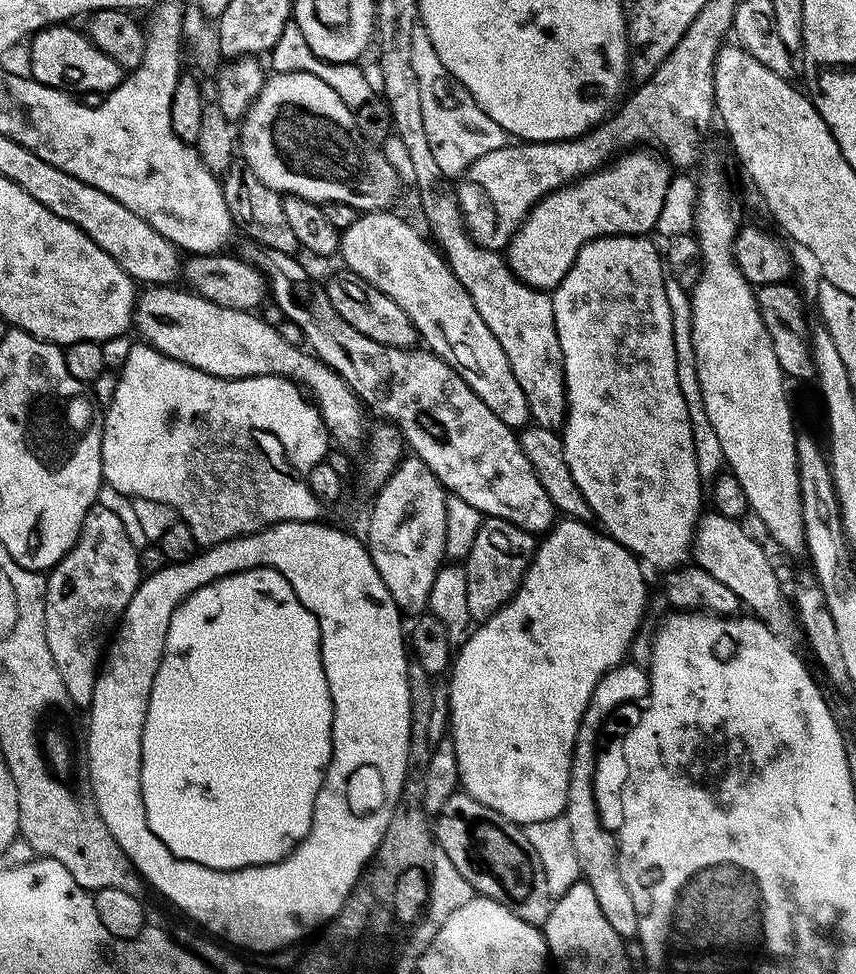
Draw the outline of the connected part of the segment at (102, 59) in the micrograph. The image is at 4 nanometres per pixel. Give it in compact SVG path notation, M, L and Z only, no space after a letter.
M62 23L43 28L31 37L32 49L28 52L28 64L32 67L30 76L39 83L58 89L63 89L69 86L68 84L73 84L76 88L111 89L117 79L117 65L113 64L112 59L105 52L101 52L81 29L79 32L72 27L76 26Z

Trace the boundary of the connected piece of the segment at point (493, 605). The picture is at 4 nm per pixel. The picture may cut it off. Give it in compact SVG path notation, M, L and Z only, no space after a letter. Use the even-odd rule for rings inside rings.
M490 516L481 519L478 534L474 534L474 546L470 546L470 554L462 564L466 574L466 610L473 621L488 620L512 598L520 586L524 571L528 569L533 551L533 533L502 518Z

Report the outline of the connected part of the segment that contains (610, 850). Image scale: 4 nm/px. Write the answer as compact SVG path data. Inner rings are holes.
M625 662L611 668L594 686L594 694L584 711L580 729L576 735L577 749L585 752L588 757L584 764L573 762L570 766L570 782L568 797L564 807L566 822L570 822L570 839L574 841L574 854L578 854L578 866L583 883L594 890L606 922L619 936L632 938L638 930L638 914L634 911L634 901L630 899L630 890L626 890L626 882L620 877L620 853L618 840L604 829L604 820L600 817L600 808L596 805L596 760L592 755L596 752L596 735L600 732L600 723L615 710L619 704L628 704L631 700L643 701L648 695L648 674L631 662Z

